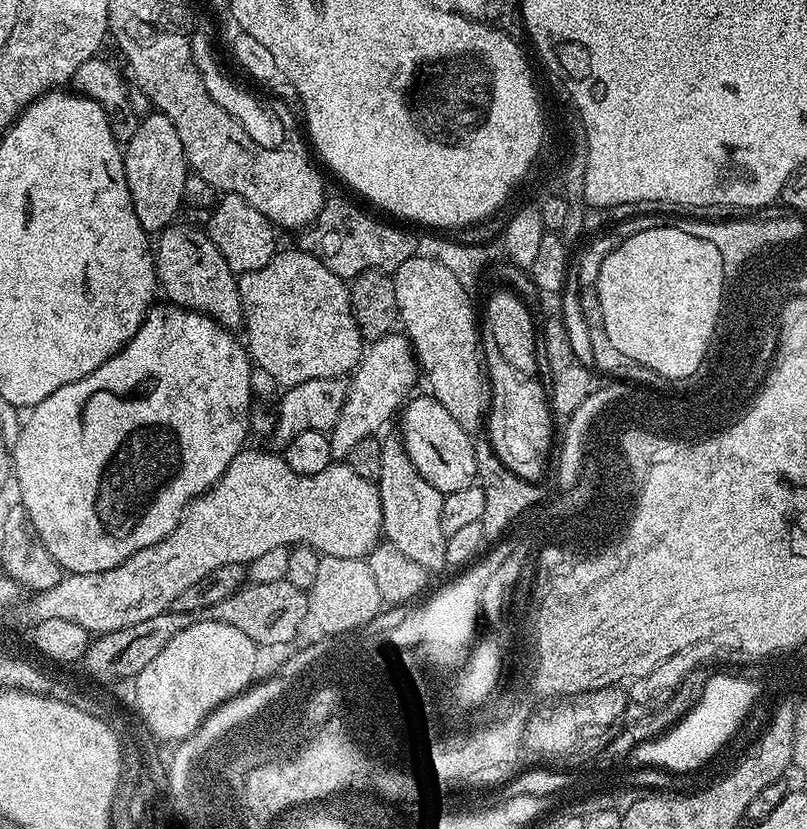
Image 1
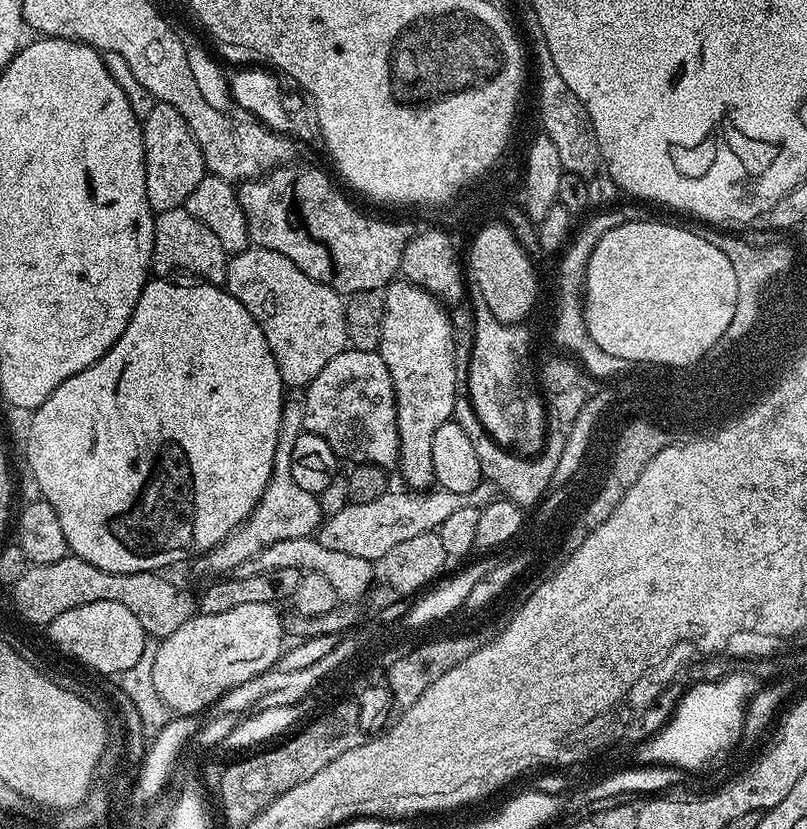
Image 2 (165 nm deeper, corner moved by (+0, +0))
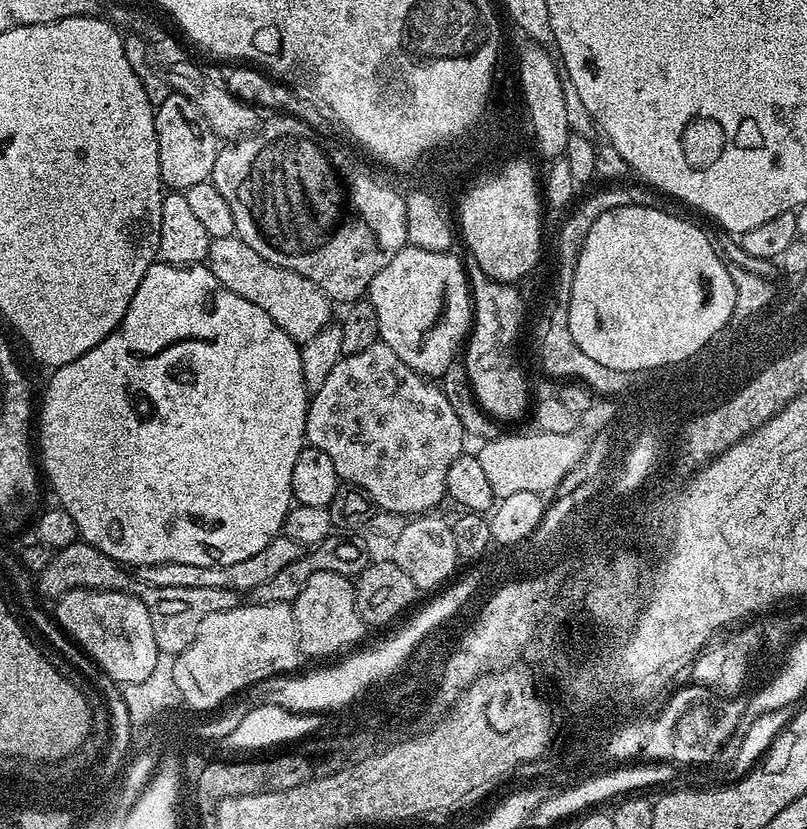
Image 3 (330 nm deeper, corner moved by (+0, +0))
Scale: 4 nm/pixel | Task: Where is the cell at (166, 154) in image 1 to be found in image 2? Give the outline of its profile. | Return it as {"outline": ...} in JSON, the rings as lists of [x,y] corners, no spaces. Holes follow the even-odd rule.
{"outline":[[[157,103],[142,122],[144,129],[144,161],[146,162],[146,198],[153,213],[184,207],[194,186],[206,175],[202,150],[182,114],[169,104]]]}

